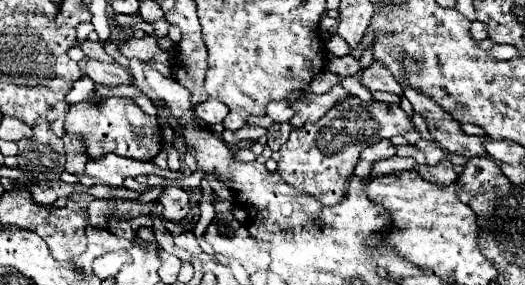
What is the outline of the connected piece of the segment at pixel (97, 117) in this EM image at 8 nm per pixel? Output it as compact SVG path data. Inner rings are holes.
M108 98L100 100L98 104L78 102L66 114L64 130L66 134L78 136L84 142L86 154L92 160L114 152L124 158L150 162L162 150L162 128L158 118L142 112L130 98Z

